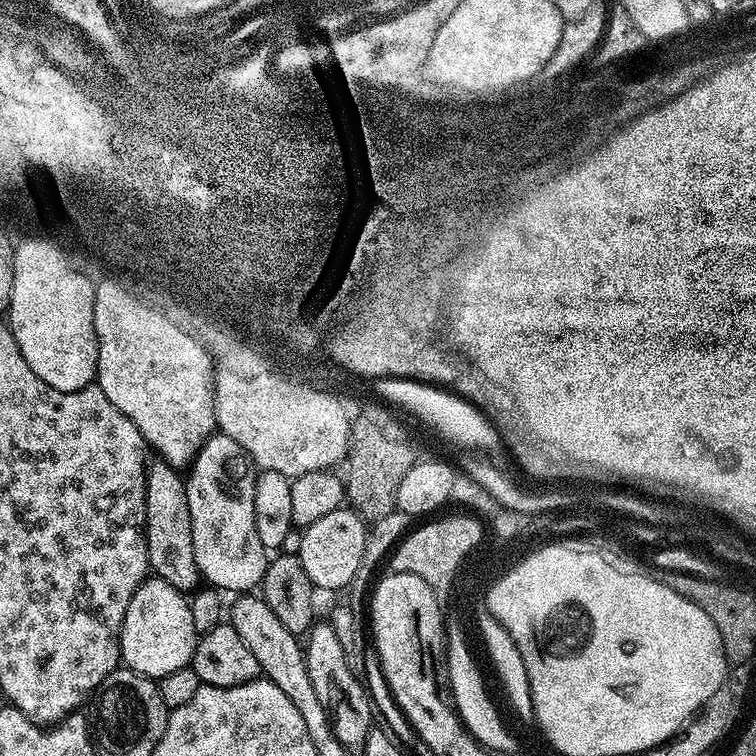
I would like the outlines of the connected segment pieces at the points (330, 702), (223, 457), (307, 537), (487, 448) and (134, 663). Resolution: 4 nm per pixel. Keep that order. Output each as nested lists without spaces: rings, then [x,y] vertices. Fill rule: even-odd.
[[[313,623],[306,636],[304,661],[310,674],[310,682],[314,686],[314,694],[328,711],[334,738],[338,738],[340,745],[347,748],[349,753],[359,753],[367,742],[368,733],[374,727],[374,707],[361,677],[350,674],[346,650],[342,650],[342,642],[338,642],[338,634],[334,634],[331,623]]]
[[[213,434],[187,473],[186,498],[190,502],[190,522],[194,530],[194,558],[201,577],[221,593],[248,594],[264,582],[270,559],[254,526],[254,486],[257,473],[234,438]]]
[[[341,506],[338,510],[334,510],[334,514],[318,518],[318,522],[303,529],[302,533],[299,557],[302,570],[306,570],[313,589],[325,588],[328,592],[336,592],[339,588],[347,589],[354,574],[358,574],[358,566],[366,550],[369,529],[365,520],[352,511],[351,507]]]
[[[390,377],[378,378],[373,386],[375,392],[382,399],[406,408],[426,427],[434,429],[436,433],[448,439],[452,445],[462,448],[461,451],[488,458],[496,458],[501,455],[498,434],[489,423],[488,417],[480,408],[478,410],[462,400],[461,395],[439,389],[435,385],[423,384],[419,380],[392,379]]]
[[[149,578],[126,606],[120,627],[120,659],[123,667],[159,682],[166,674],[191,665],[197,639],[189,597],[174,590],[170,582]]]

